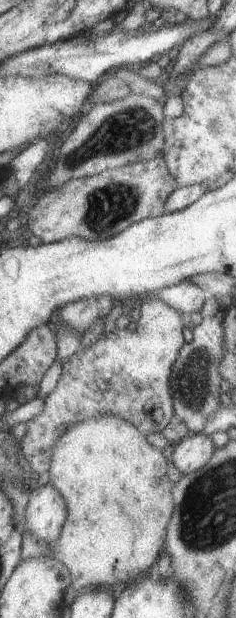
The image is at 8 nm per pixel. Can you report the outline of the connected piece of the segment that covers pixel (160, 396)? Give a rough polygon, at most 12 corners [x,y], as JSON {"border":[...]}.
{"border":[[158,296],[136,329],[63,365],[23,453],[51,471],[70,428],[123,417],[145,434],[177,415],[186,314]]}

